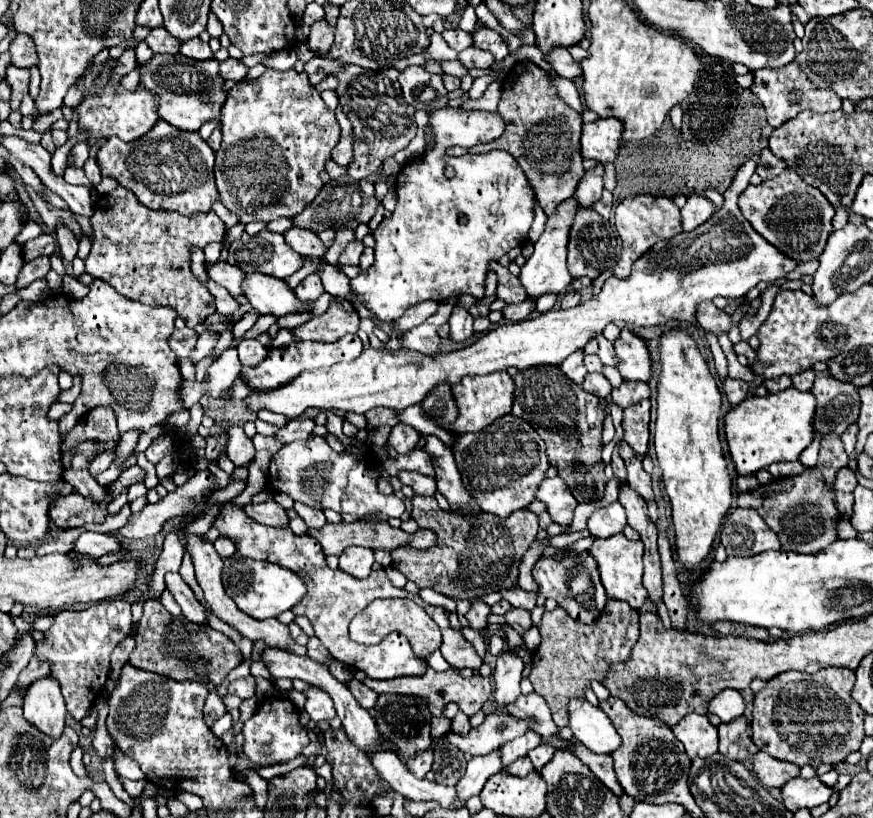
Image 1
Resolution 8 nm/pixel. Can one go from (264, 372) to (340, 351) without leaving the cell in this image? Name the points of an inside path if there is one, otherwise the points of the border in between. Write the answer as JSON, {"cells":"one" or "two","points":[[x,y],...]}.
{"cells":"one","points":[[269,366],[320,358],[334,350]]}

